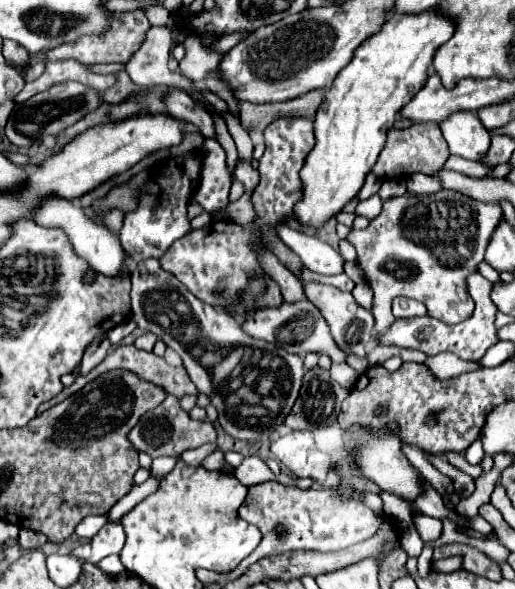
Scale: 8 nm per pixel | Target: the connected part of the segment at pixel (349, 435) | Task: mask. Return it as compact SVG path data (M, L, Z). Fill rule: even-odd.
M352 428L344 432L344 444L352 458L360 464L362 474L374 480L384 492L392 492L402 500L414 502L424 490L422 490L422 476L420 472L410 464L406 454L402 452L402 442L398 438L392 438L388 434L370 434L364 428Z

